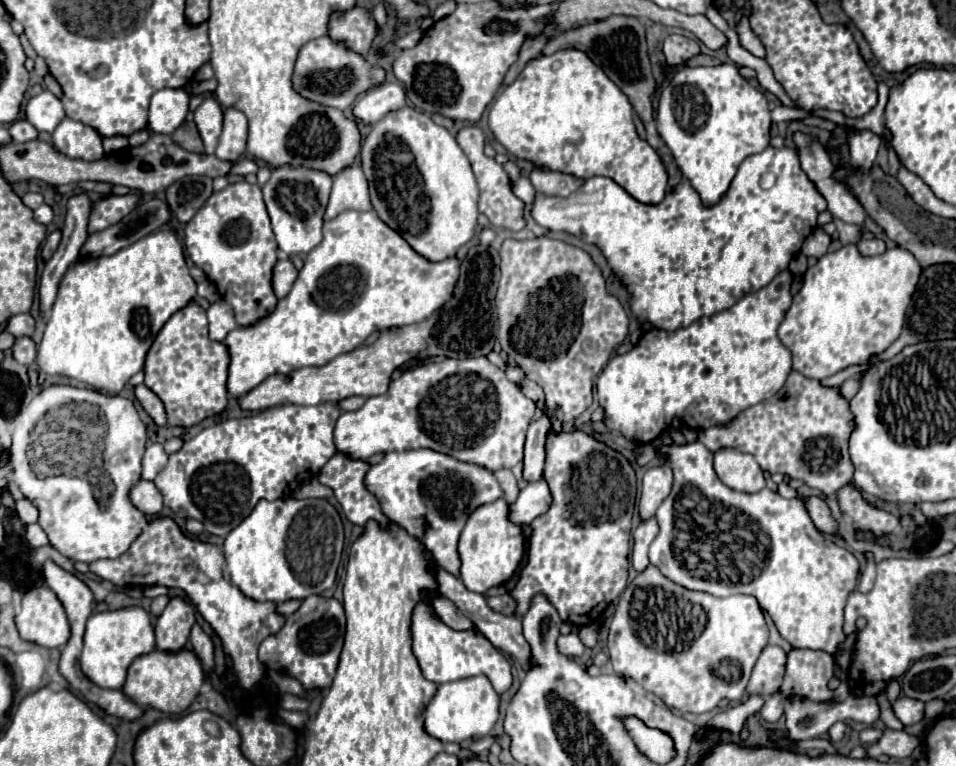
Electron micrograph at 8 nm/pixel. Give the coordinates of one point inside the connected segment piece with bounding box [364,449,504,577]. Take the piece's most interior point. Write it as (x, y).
(431, 495)

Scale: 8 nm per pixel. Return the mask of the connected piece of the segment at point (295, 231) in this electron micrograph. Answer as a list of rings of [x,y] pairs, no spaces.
[[[304,167],[272,169],[272,177],[262,187],[262,193],[282,253],[286,255],[308,253],[322,241],[322,215],[326,211],[330,191],[332,191],[332,177],[326,175],[324,171]]]

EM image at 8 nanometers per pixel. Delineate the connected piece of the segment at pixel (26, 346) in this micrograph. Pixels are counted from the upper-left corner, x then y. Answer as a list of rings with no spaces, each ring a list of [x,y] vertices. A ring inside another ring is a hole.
[[[18,337],[12,353],[18,363],[30,365],[36,359],[36,343],[30,337]]]

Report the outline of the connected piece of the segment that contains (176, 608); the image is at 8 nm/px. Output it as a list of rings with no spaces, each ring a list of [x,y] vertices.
[[[176,597],[168,603],[164,613],[158,617],[154,633],[156,633],[156,649],[160,651],[180,651],[190,635],[194,619],[194,607],[184,599]]]

